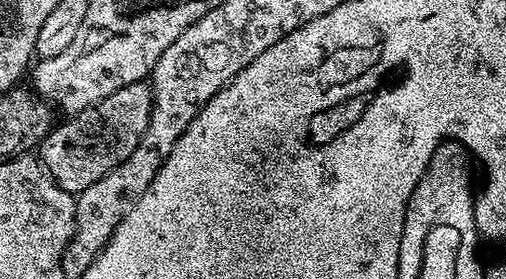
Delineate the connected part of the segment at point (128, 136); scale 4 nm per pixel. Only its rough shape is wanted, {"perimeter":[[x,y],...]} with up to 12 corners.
{"perimeter":[[122,86],[40,143],[57,186],[78,194],[134,154],[152,90]]}

